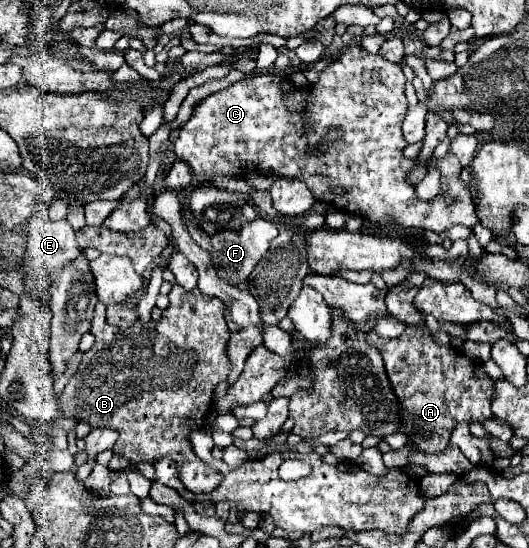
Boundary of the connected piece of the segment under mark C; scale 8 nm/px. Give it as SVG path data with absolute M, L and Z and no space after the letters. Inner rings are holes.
M350 45L338 59L336 59L336 63L332 63L332 65L328 65L322 73L320 73L320 81L316 83L316 85L310 85L310 87L304 87L304 89L296 89L294 93L282 93L280 91L280 79L288 79L290 77L290 71L286 71L286 73L282 73L282 75L252 75L252 77L246 77L246 79L242 79L242 81L238 81L238 83L232 83L230 87L226 87L226 89L222 89L222 91L218 91L218 93L212 93L212 95L208 95L204 101L200 101L198 105L196 105L196 109L192 111L192 117L188 119L188 123L185 123L180 129L178 139L174 142L174 153L176 154L178 159L182 161L186 161L190 167L192 167L192 171L194 171L194 175L196 175L196 179L200 181L200 183L210 183L214 177L218 177L218 175L230 175L230 177L242 177L242 175L246 175L246 173L252 173L252 171L256 171L256 173L264 173L264 175L268 175L268 173L274 173L274 175L282 175L282 177L296 177L296 179L302 179L312 191L314 191L314 197L318 199L318 201L324 201L324 203L332 203L336 209L344 209L344 211L348 211L348 213L354 213L354 215L362 215L362 217L368 217L370 221L386 221L386 217L392 217L400 227L414 227L414 229L430 229L430 231L434 231L434 233L444 233L446 229L450 229L452 225L464 225L464 227L468 227L468 229L474 229L474 225L478 223L478 217L476 217L476 213L474 213L474 201L472 201L472 193L468 191L468 187L460 181L460 173L462 173L462 165L458 163L458 159L454 159L454 155L446 155L442 161L440 161L440 171L442 171L442 191L440 191L440 195L438 197L434 197L434 199L430 199L430 201L420 201L418 197L416 197L416 191L414 191L414 187L412 185L408 185L406 183L406 171L410 171L410 167L412 167L412 161L410 159L404 159L402 157L402 149L406 147L406 141L402 139L402 131L400 131L400 125L402 125L402 121L400 119L404 119L404 115L406 115L406 111L408 111L408 101L406 101L406 93L404 93L404 85L406 85L406 77L404 77L404 73L402 73L402 69L400 69L400 65L394 65L394 63L390 63L390 61L386 61L386 59L382 59L380 55L370 55L370 53L366 53L362 47L358 47L358 45ZM328 127L342 127L344 129L344 137L336 143L336 145L326 145L324 143L324 133L326 133L326 129ZM324 143L324 147L326 147L326 151L324 151L324 155L316 155L316 157L312 157L312 153L314 151L318 151L318 145L322 145Z

